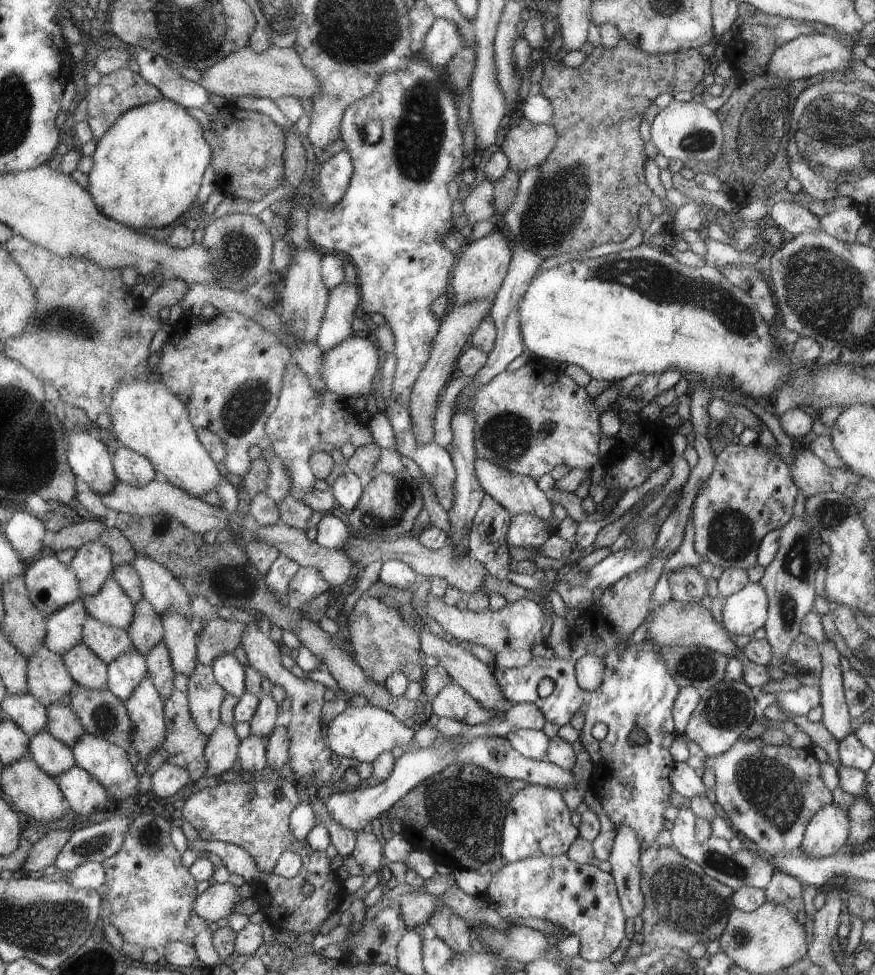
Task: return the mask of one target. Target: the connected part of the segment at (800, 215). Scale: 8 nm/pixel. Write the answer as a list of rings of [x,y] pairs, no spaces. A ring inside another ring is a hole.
[[[777,202],[769,207],[768,215],[772,222],[772,228],[780,233],[788,232],[788,234],[797,237],[804,232],[808,232],[808,230],[823,230],[820,219],[796,203]]]

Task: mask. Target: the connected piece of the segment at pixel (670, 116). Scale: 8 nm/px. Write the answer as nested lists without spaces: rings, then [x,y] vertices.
[[[672,100],[654,118],[650,141],[670,160],[717,162],[722,156],[723,128],[715,111],[702,103]]]

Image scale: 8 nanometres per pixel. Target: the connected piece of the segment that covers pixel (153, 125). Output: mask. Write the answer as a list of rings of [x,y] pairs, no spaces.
[[[162,97],[152,104],[127,110],[97,142],[93,167],[88,175],[87,191],[104,216],[128,228],[146,232],[148,228],[164,228],[180,224],[184,216],[196,208],[200,192],[204,192],[204,176],[212,168],[212,141],[206,138],[204,124],[190,116],[183,106]]]

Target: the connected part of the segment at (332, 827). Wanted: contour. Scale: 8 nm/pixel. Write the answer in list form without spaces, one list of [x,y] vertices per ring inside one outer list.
[[[321,795],[313,796],[312,805],[317,814],[318,822],[323,823],[329,832],[330,844],[335,846],[338,854],[349,857],[356,848],[357,833],[334,822],[334,818],[330,816],[330,812],[324,806]]]

